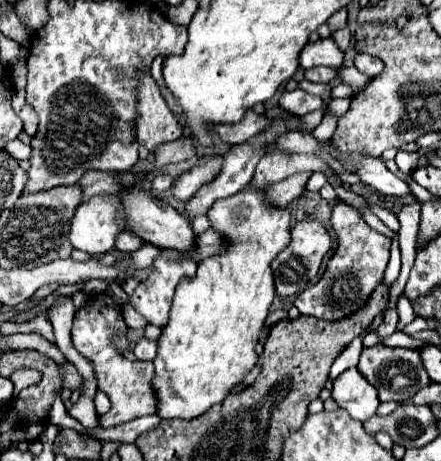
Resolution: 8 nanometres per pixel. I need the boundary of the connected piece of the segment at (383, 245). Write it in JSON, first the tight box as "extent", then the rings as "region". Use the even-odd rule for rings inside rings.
{"extent":[295,201,391,323],"region":[[[339,201],[333,207],[331,227],[333,227],[337,241],[339,241],[337,251],[329,259],[325,273],[319,279],[319,283],[315,283],[307,291],[303,291],[295,299],[295,307],[303,315],[317,317],[317,319],[333,323],[333,321],[345,319],[351,313],[359,311],[365,305],[365,301],[371,297],[375,287],[383,281],[383,273],[385,273],[385,267],[389,263],[391,239],[373,231],[361,219],[361,215],[351,205],[347,205],[343,201]],[[357,301],[363,301],[363,303],[357,303]]]}

